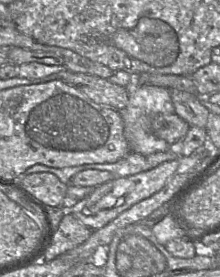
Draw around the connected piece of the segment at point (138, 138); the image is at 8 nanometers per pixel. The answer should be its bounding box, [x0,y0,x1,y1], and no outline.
[19,85,178,211]

